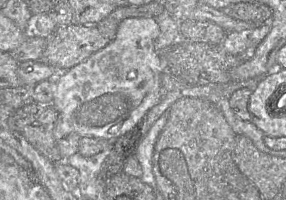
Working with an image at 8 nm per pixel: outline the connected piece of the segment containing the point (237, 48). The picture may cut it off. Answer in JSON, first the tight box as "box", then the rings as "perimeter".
{"box":[222,23,270,59],"perimeter":[[[262,23],[256,24],[251,29],[227,32],[222,46],[227,52],[237,58],[250,59],[269,31],[270,23]]]}

